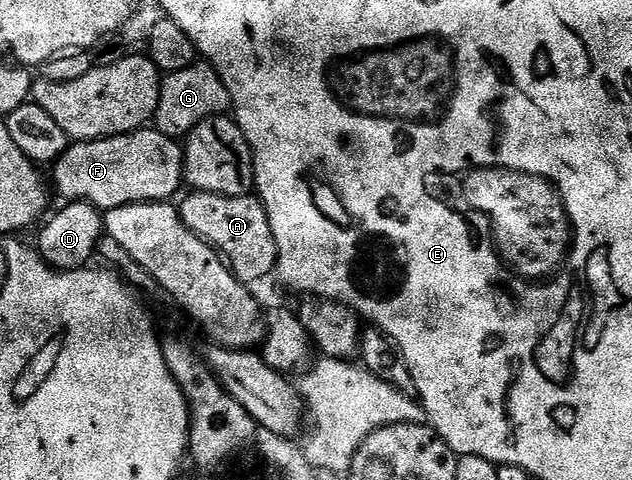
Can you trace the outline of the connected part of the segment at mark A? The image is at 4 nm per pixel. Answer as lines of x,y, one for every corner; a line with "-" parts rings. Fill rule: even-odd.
200,190
188,193
188,198
183,203
178,203
177,209
183,217
183,222
193,233
203,242
212,246
220,258
231,267
231,271
243,282
256,284
262,278
267,278
276,273
279,253
277,252
278,242
273,236
273,228
269,224
267,209
262,201
255,196
221,196
220,194
210,194

